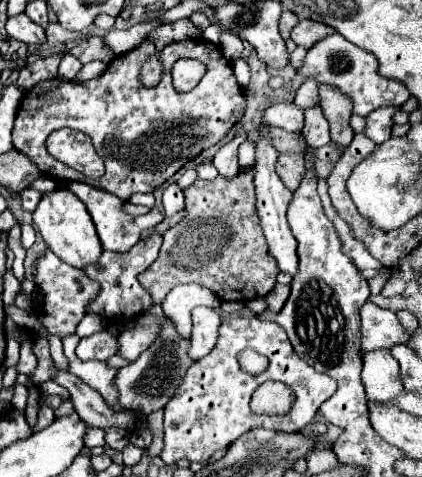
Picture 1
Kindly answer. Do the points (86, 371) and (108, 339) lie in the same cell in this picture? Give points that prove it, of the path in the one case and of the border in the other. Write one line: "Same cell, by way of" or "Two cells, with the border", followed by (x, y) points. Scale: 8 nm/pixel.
Two cells, with the border (81, 339), (80, 343), (77, 343), (75, 349), (76, 356), (80, 360), (106, 361)

